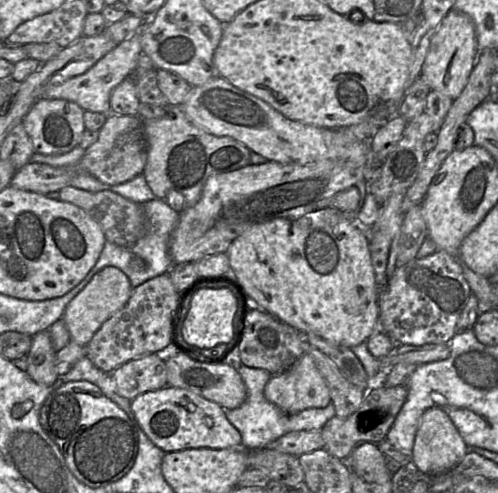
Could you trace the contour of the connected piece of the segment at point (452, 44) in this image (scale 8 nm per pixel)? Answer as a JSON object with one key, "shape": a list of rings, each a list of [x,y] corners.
{"shape":[[[453,8],[431,39],[420,77],[430,90],[441,92],[455,100],[465,88],[479,53],[474,23],[465,13]]]}

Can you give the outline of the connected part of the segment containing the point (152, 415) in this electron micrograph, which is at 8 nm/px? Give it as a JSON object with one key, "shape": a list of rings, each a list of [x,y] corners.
{"shape":[[[166,386],[131,400],[131,408],[142,430],[165,453],[195,448],[231,449],[242,447],[240,432],[215,402],[184,388]]]}

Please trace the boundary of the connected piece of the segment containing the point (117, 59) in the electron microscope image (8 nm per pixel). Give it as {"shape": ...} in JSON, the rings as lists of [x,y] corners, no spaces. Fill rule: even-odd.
{"shape":[[[139,31],[117,44],[85,73],[67,79],[62,83],[44,87],[38,99],[64,99],[75,102],[84,111],[108,114],[112,90],[129,76],[141,53],[142,45]]]}

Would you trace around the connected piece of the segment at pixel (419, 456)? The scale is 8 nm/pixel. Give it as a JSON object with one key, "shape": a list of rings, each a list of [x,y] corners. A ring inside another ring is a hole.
{"shape":[[[438,407],[424,411],[412,449],[412,462],[425,474],[442,474],[458,465],[469,451],[448,414]]]}

